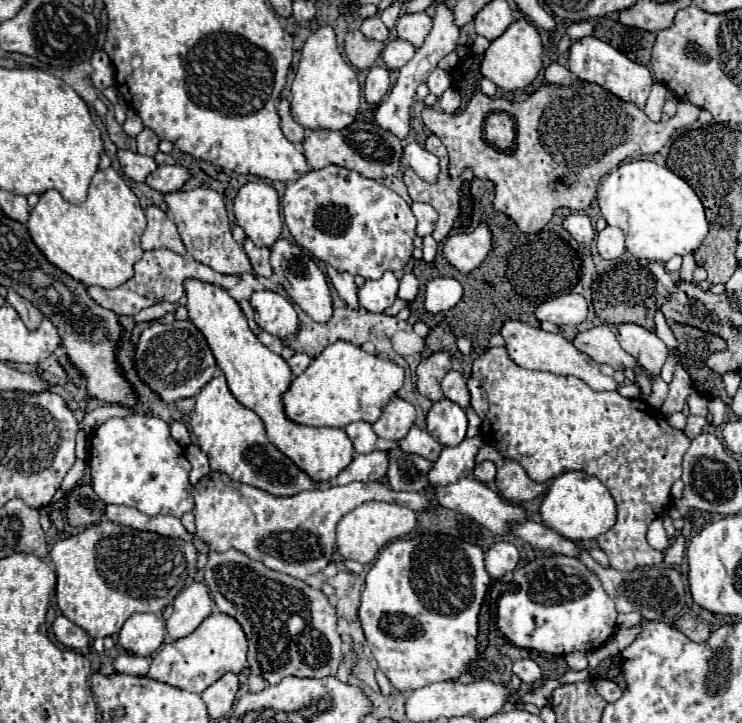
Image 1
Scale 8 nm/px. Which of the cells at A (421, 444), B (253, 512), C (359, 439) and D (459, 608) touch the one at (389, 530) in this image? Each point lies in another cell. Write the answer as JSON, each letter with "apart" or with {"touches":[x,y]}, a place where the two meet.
{"A":"apart","B":{"touches":[363,503]},"C":"apart","D":{"touches":[384,546]}}

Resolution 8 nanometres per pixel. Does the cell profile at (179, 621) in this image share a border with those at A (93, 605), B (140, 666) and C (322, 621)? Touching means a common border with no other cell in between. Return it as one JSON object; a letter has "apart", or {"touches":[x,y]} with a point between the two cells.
{"A":{"touches":[182,589]},"B":"apart","C":{"touches":[209,590]}}

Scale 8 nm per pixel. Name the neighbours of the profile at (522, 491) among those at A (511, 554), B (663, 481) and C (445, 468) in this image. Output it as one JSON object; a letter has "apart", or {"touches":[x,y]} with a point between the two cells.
{"A":"apart","B":{"touches":[517,463]},"C":{"touches":[478,451]}}

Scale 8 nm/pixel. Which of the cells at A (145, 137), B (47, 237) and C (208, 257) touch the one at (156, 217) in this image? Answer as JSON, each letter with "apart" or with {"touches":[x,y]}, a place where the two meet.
{"A":"apart","B":{"touches":[143,230]},"C":{"touches":[178,232]}}

